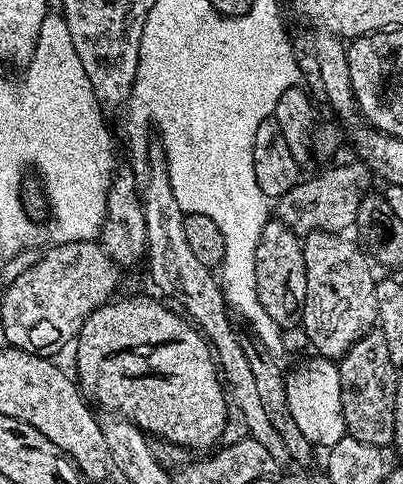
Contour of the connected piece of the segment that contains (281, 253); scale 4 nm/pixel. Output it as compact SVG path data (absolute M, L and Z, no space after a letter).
M276 218L267 220L264 230L260 230L260 242L256 245L256 294L260 298L260 306L268 310L272 322L276 322L279 328L289 330L302 323L302 307L307 290L299 233Z

